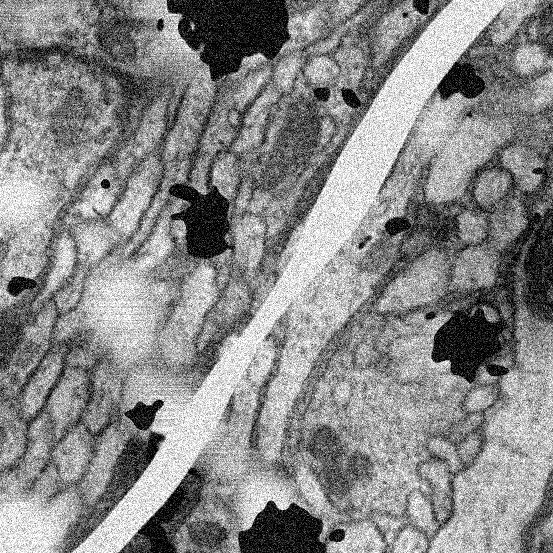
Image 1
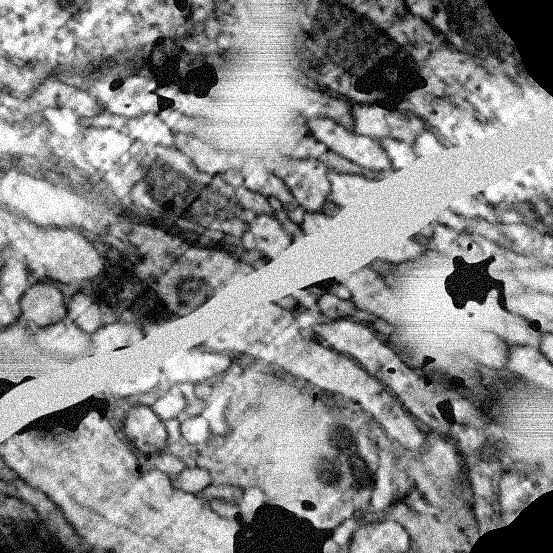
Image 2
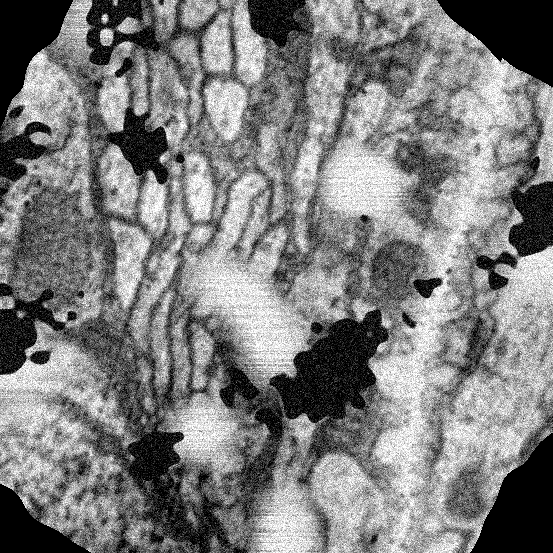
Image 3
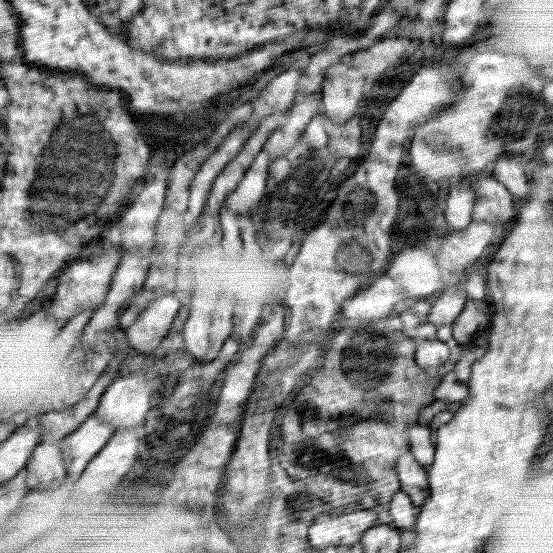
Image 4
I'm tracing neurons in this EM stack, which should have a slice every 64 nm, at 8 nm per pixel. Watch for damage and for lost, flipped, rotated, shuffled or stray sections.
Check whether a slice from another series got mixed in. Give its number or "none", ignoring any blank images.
none

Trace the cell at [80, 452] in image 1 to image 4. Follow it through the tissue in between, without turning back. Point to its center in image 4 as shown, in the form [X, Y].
[38, 511]

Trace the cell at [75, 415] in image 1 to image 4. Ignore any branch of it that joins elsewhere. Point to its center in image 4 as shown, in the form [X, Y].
[45, 468]

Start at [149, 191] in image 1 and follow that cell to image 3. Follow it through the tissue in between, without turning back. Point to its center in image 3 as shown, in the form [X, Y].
[154, 197]

